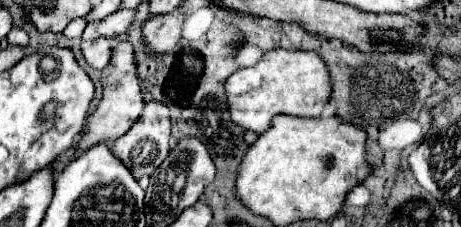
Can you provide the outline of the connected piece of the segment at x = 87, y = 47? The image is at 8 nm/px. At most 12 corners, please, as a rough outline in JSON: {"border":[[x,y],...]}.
{"border":[[98,38],[80,44],[84,60],[102,70],[110,60],[112,40]]}

